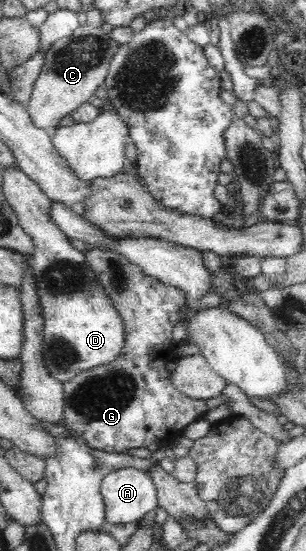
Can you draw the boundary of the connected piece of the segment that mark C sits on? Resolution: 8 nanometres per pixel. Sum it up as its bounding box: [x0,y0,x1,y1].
[26,23,118,133]

